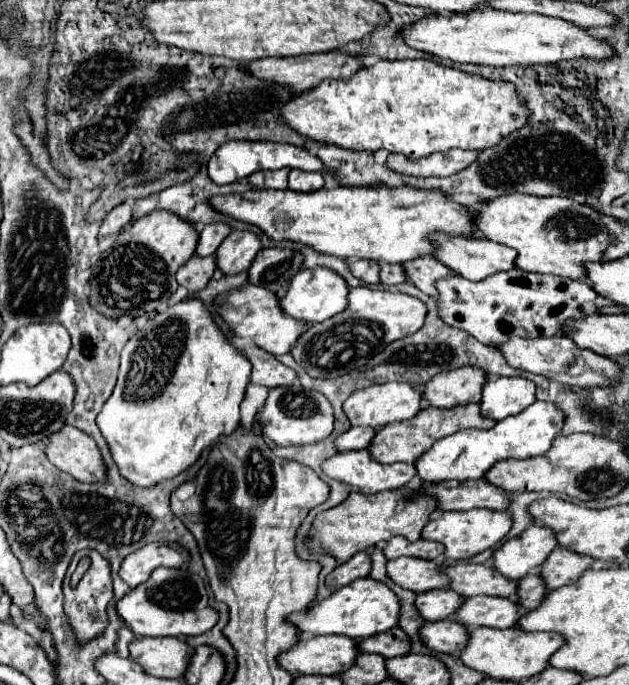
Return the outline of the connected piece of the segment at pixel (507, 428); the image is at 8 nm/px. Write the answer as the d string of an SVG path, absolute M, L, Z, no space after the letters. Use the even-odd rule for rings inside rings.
M535 401L525 411L501 419L487 431L459 431L437 441L427 453L415 461L415 469L421 481L445 481L445 479L481 479L487 469L503 459L529 459L549 451L553 437L561 431L561 411L545 401Z

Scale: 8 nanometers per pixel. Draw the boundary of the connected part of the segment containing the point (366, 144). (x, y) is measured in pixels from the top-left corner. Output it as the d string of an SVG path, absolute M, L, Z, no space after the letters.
M427 59L379 61L371 67L359 69L345 81L325 79L315 89L287 101L279 115L287 127L313 141L369 153L387 149L389 153L403 153L409 161L417 161L431 153L445 153L445 149L453 147L481 151L489 145L497 145L501 137L513 133L527 121L525 105L519 101L513 85L505 85L503 81L487 81L483 77L443 67Z

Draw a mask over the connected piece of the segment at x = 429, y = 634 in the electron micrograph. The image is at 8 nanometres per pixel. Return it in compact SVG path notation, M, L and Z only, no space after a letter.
M443 619L435 623L423 623L419 635L425 647L447 655L457 655L461 653L461 645L465 645L465 633L467 629L461 623Z

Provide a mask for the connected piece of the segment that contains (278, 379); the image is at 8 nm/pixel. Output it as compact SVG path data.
M255 345L253 347L245 347L241 353L253 365L251 383L265 385L265 387L277 387L277 385L291 385L297 379L293 369L285 367L271 353L265 353L263 349L257 349Z

